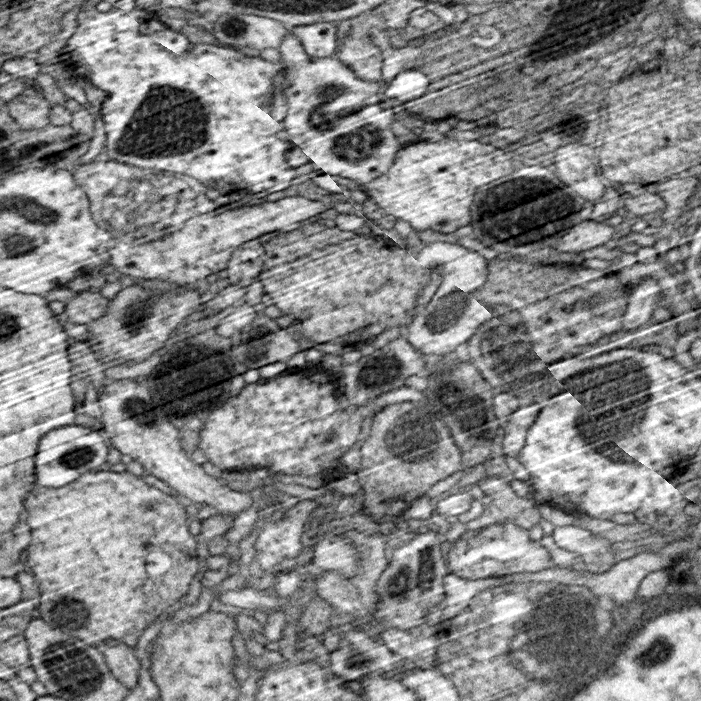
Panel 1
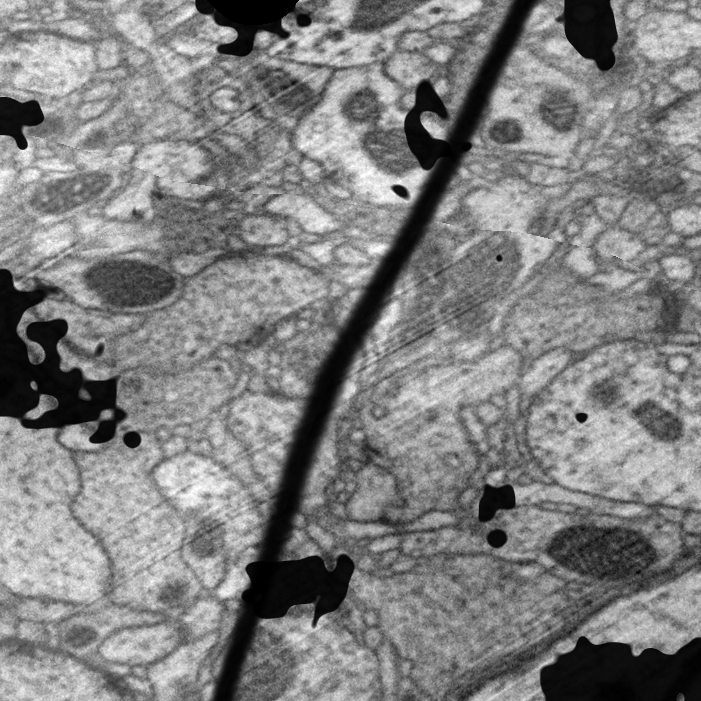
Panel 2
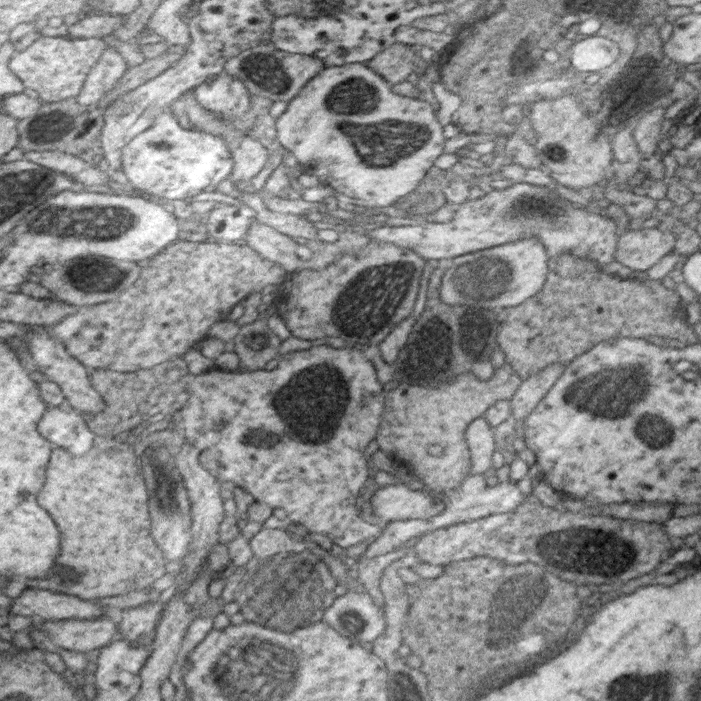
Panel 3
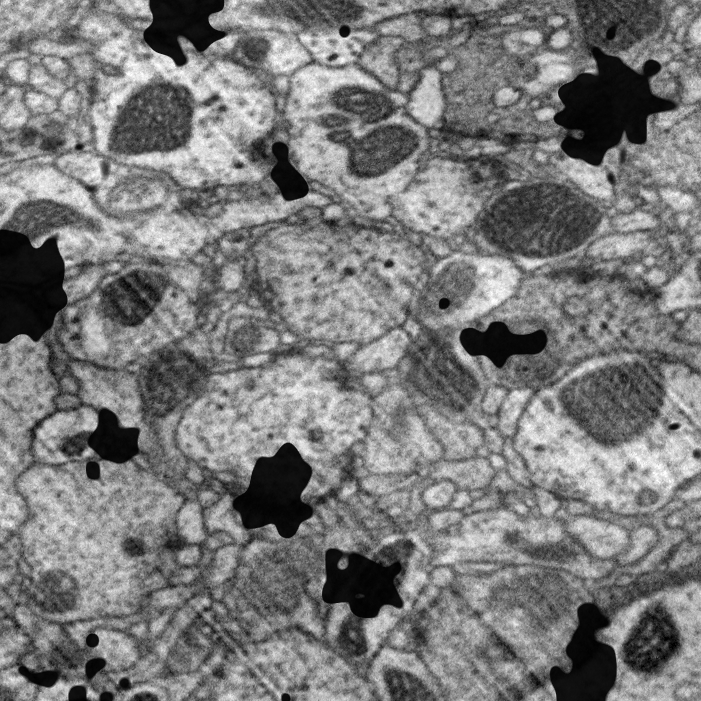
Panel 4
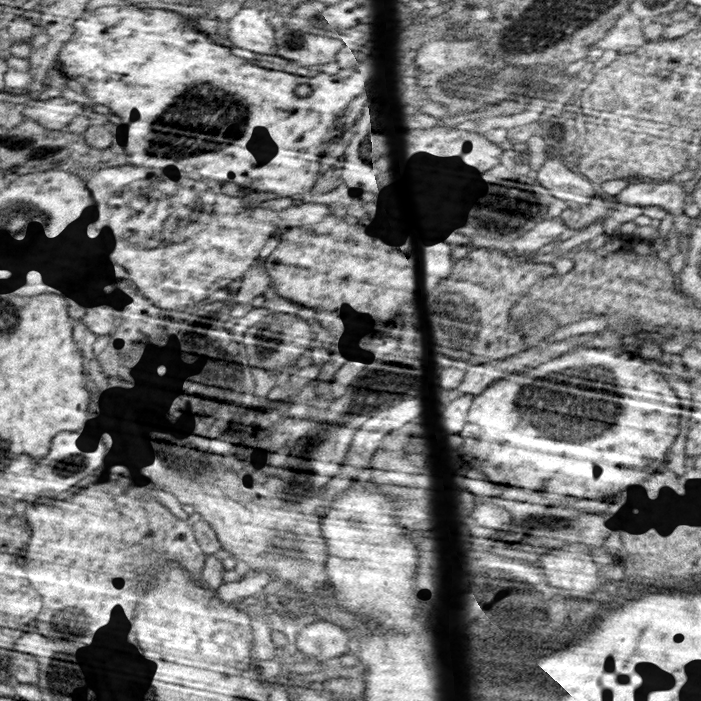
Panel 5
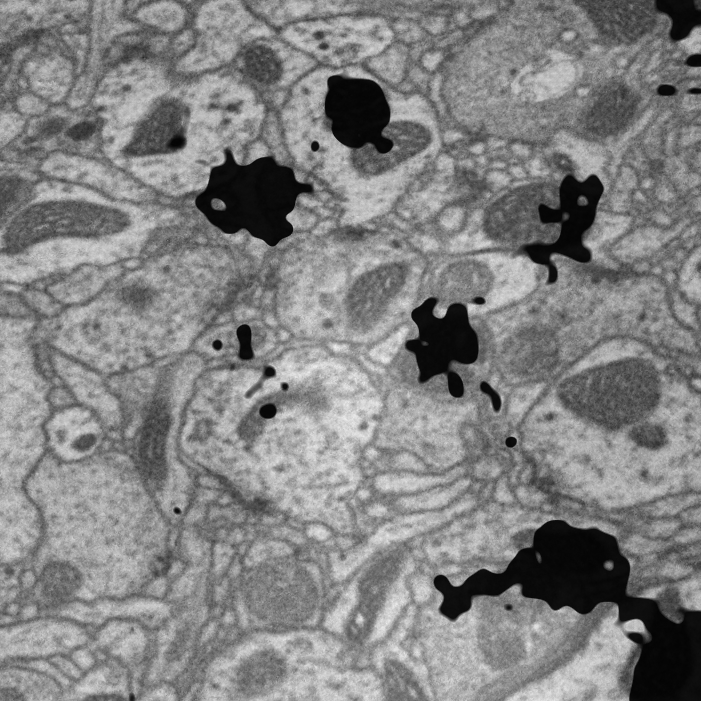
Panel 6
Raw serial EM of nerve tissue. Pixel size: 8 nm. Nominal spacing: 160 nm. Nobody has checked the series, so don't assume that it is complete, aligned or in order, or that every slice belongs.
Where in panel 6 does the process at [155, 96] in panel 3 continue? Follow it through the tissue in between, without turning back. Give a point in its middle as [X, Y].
[224, 26]

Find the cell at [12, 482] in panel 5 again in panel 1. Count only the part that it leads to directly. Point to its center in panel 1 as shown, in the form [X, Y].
[65, 453]

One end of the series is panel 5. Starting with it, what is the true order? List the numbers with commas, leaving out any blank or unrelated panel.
5, 1, 4, 6, 3, 2

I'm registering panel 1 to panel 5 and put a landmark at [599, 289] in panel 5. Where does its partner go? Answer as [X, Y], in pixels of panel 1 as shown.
[620, 294]

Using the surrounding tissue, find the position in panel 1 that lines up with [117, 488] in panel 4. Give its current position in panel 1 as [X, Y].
[130, 499]

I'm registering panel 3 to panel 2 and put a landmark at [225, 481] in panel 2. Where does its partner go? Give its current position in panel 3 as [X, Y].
[187, 468]

